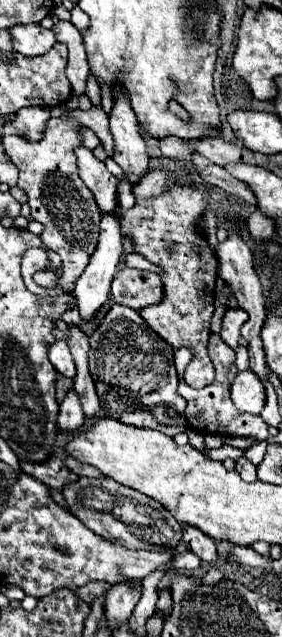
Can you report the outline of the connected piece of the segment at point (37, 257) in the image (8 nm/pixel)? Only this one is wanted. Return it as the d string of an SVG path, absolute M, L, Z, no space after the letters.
M32 248L32 250L26 250L24 258L22 258L22 278L24 278L24 284L30 292L34 292L36 296L48 296L48 288L40 288L34 280L32 280L32 274L38 272L38 270L44 270L44 252L40 248Z

